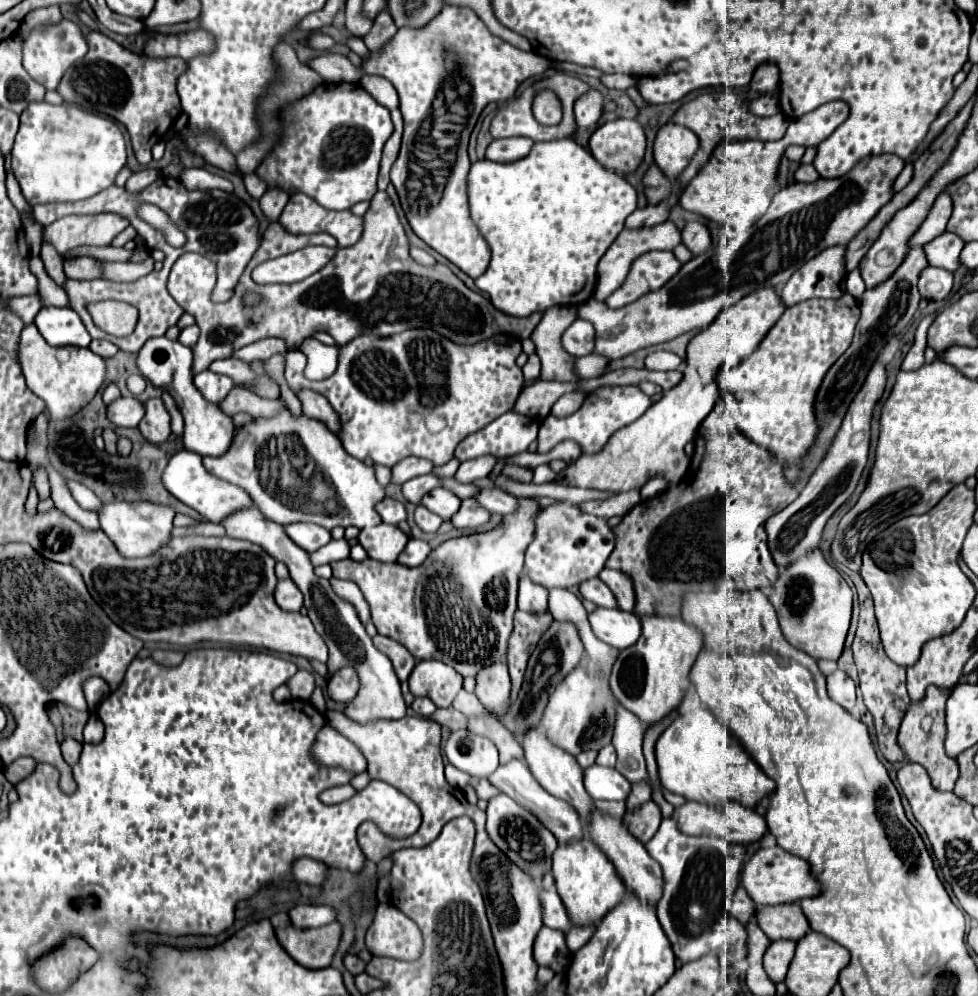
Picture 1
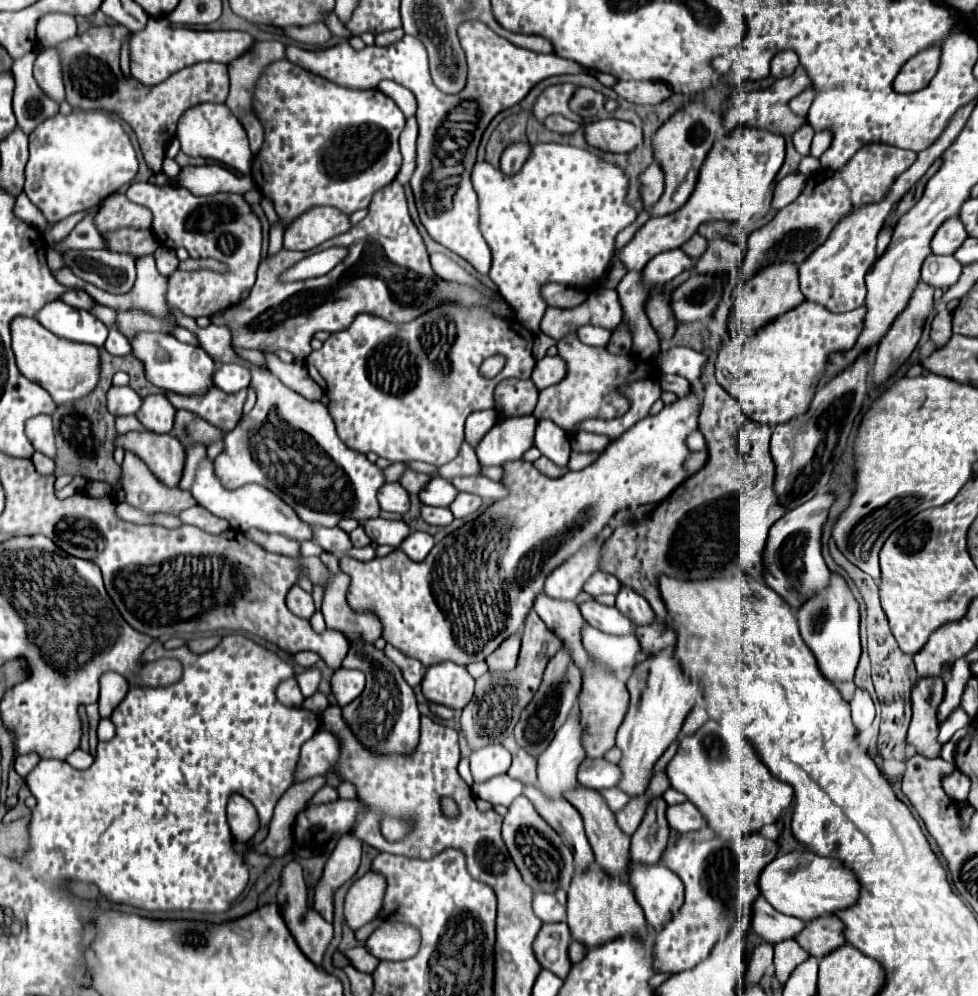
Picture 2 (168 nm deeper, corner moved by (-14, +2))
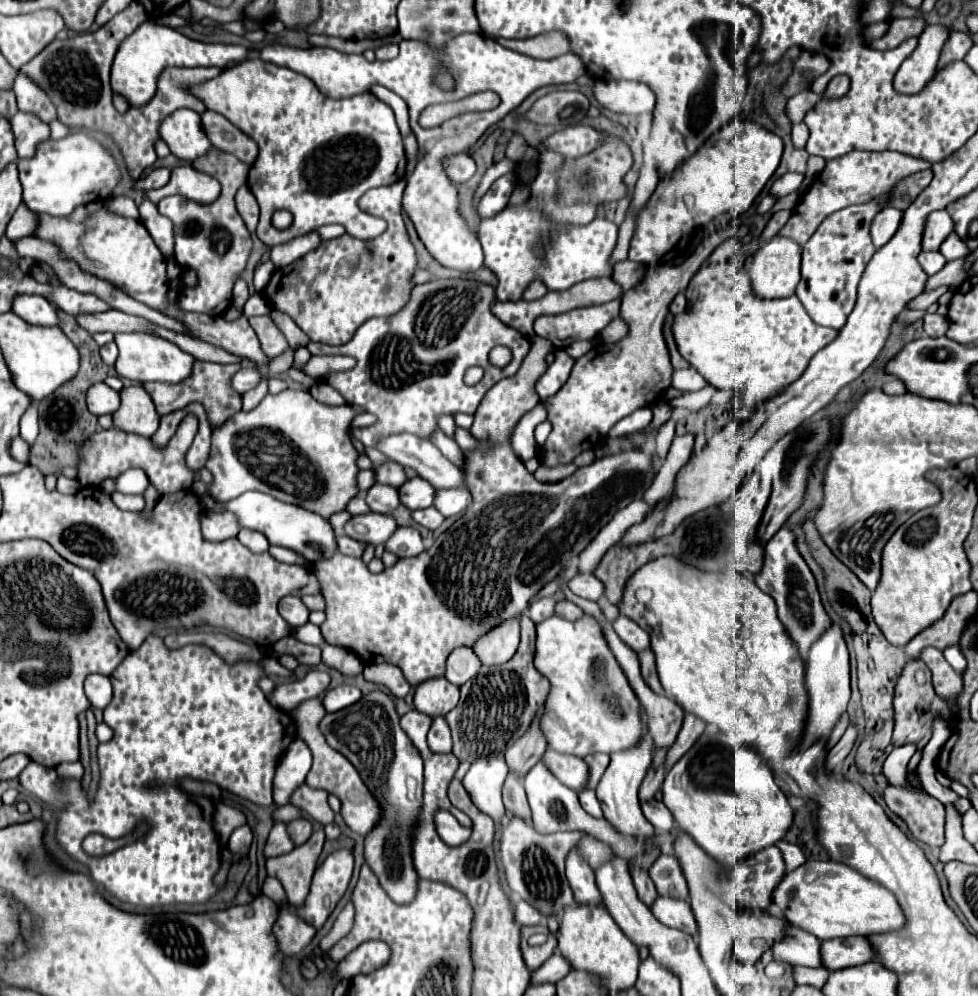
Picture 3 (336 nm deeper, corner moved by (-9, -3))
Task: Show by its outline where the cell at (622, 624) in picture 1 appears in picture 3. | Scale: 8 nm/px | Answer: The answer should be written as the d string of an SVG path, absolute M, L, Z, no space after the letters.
M561 600L555 604L555 614L565 618L565 620L577 620L579 616L583 616L583 610L569 600Z

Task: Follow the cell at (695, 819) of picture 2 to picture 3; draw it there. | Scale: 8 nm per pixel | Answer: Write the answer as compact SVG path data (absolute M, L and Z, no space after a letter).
M657 800L641 802L641 812L655 826L657 834L669 834L675 828L675 818L663 802L657 802Z

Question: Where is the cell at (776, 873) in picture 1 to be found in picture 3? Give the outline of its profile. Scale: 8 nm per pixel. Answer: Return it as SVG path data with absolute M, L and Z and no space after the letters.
M831 860L805 862L795 872L785 874L781 886L777 886L777 894L773 894L773 904L793 926L819 940L895 932L907 922L897 898L887 888L861 876L847 864Z

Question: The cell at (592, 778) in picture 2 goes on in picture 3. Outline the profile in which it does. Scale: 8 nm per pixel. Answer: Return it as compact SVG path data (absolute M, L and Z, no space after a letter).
M547 750L541 756L541 762L545 762L545 766L551 770L551 774L555 778L559 778L565 786L569 786L577 792L585 788L589 768L581 758L569 756L569 754L559 754L555 750Z

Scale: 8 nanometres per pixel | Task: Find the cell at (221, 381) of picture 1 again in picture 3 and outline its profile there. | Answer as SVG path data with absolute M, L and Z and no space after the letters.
M249 366L249 368L241 368L233 380L231 380L231 386L239 392L239 394L245 394L247 390L255 388L259 382L261 382L261 372L255 368L255 366Z

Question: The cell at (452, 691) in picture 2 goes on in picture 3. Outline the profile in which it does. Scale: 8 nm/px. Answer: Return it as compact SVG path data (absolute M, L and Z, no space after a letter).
M433 678L415 688L413 708L431 718L445 716L459 702L459 688L447 682L447 678Z

